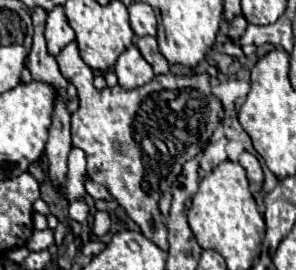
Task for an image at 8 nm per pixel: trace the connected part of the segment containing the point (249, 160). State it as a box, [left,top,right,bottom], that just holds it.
[237,152,263,194]

